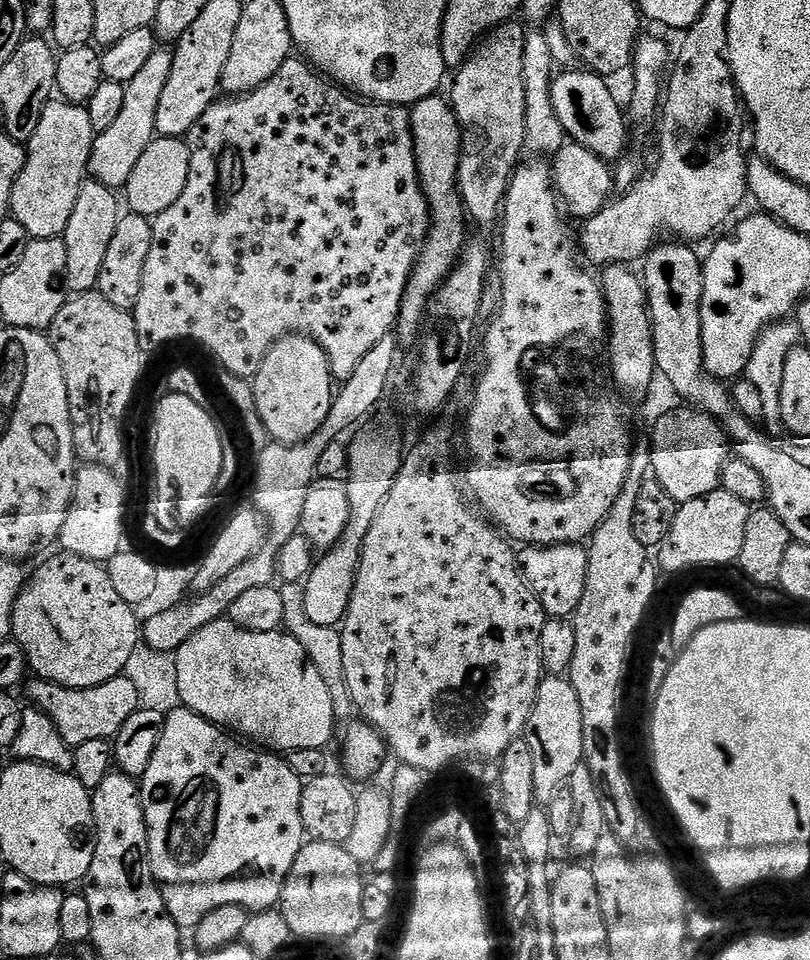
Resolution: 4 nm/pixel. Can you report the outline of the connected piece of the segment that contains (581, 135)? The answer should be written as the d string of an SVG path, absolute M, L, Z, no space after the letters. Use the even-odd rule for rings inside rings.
M591 71L564 72L552 81L553 108L565 133L575 143L586 146L594 154L609 162L619 161L626 151L628 128L624 125L626 112L616 105L616 96L608 89L609 81ZM561 74L561 76L560 76ZM560 76L560 77L559 77Z

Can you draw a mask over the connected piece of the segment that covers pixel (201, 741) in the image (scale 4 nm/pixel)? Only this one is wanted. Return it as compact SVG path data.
M176 706L172 713L169 711L165 715L162 738L158 738L158 746L150 758L150 766L146 766L146 774L139 781L139 786L142 810L148 827L148 860L152 863L152 876L156 879L156 883L162 886L164 904L168 907L173 922L180 929L195 929L196 925L202 922L202 918L206 918L206 914L231 904L237 904L238 907L252 914L267 912L279 905L286 878L306 843L306 833L300 813L304 784L300 776L294 774L294 770L283 755L273 754L268 750L257 750L241 742L235 735L229 734L220 725L212 724L196 712L190 711L189 708Z

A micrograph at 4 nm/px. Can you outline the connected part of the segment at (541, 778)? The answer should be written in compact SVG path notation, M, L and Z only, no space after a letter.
M564 676L541 679L534 710L530 710L526 739L534 758L537 801L550 801L571 781L574 770L578 770L584 758L582 706L578 706L578 694L574 694L574 686Z

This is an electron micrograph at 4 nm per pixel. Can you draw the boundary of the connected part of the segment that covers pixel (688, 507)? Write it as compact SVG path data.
M723 490L707 492L679 505L674 526L670 526L670 534L658 549L659 567L663 571L665 568L668 572L680 572L683 568L699 569L704 560L719 560L722 566L731 560L739 561L749 511L747 503Z

